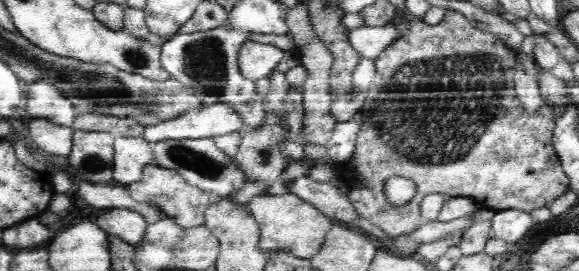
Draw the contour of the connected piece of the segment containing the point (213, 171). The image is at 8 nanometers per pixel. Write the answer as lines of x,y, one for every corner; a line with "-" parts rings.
213,138
198,139
168,139
164,142
151,143
151,150
155,155
155,164
163,169
173,170
184,177
193,186
207,192
214,192
222,198
243,188
245,177
236,162
226,155
216,144

